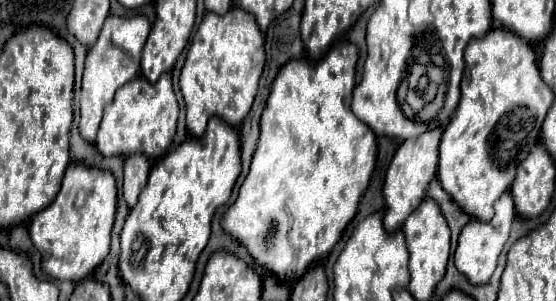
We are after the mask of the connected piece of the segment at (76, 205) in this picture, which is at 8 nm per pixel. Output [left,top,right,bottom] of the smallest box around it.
[29,164,117,282]

